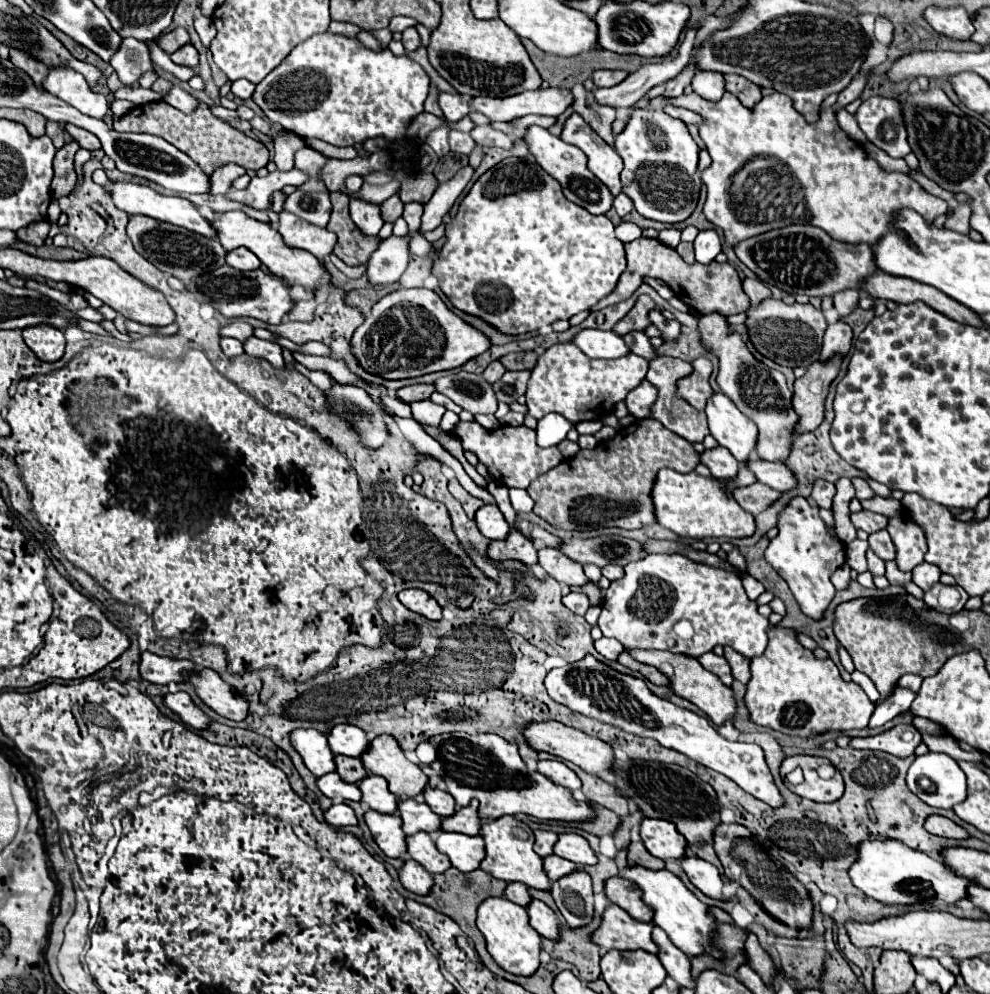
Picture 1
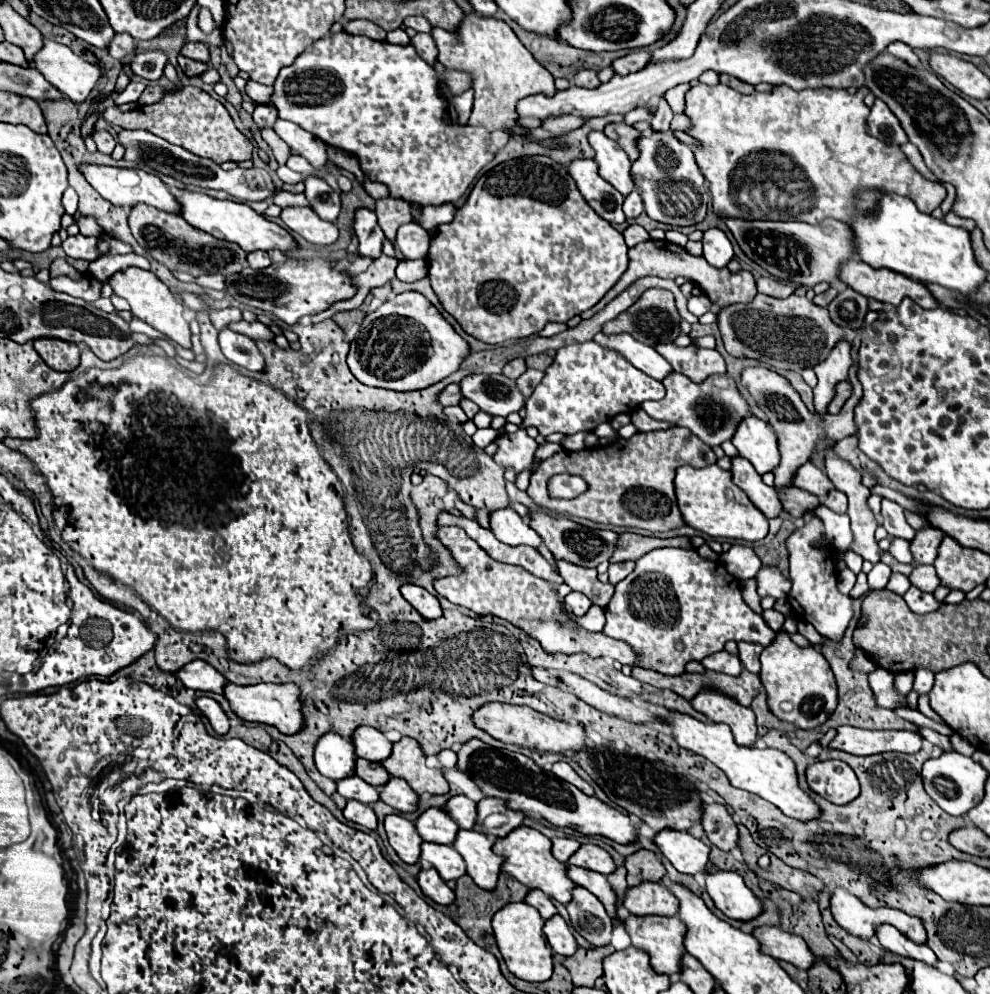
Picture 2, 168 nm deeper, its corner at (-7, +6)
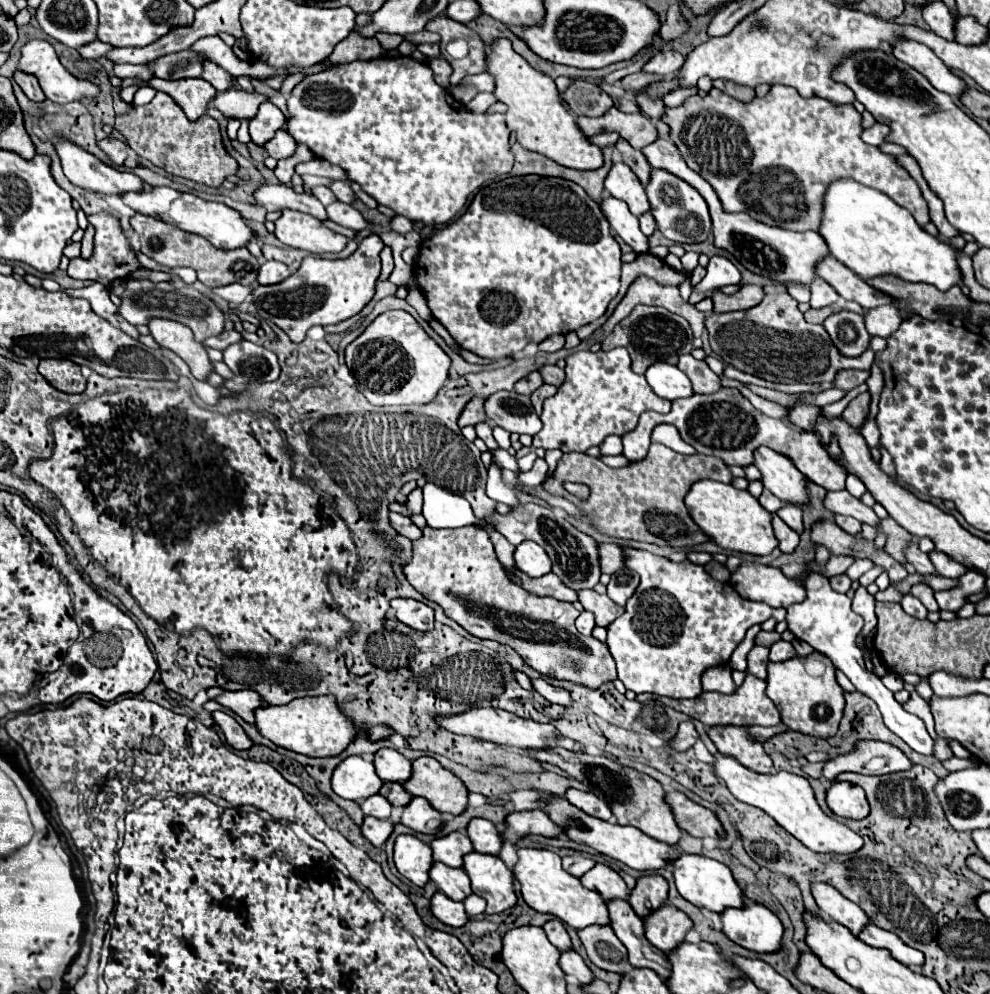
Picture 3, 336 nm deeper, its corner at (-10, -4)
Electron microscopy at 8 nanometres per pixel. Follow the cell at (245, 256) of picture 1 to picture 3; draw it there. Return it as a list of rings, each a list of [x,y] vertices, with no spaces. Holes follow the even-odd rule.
[[[267,260],[261,264],[259,268],[259,274],[257,274],[257,282],[259,284],[277,284],[277,282],[283,282],[287,276],[289,276],[289,268],[281,262],[275,262],[275,260]]]

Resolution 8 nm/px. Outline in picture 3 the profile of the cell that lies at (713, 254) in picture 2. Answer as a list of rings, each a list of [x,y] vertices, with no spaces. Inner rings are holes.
[[[711,256],[705,278],[699,284],[691,286],[691,290],[693,292],[709,292],[713,288],[727,286],[727,284],[739,284],[739,282],[741,282],[741,274],[733,266],[731,260],[727,260],[725,256]]]

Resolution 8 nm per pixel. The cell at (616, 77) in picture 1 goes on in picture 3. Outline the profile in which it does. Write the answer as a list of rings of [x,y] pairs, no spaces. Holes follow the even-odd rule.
[[[665,50],[665,52],[657,52],[645,66],[641,72],[647,74],[661,74],[661,76],[669,76],[675,74],[681,66],[683,66],[685,56],[673,50]]]

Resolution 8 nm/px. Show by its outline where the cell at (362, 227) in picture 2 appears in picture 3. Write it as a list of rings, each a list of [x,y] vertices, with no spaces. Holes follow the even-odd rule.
[[[369,234],[345,260],[323,260],[307,256],[299,270],[287,280],[273,286],[255,286],[251,300],[259,318],[277,324],[293,342],[301,342],[307,330],[315,324],[327,326],[355,316],[375,294],[375,282],[381,274],[379,254],[383,246],[385,244],[377,234]]]

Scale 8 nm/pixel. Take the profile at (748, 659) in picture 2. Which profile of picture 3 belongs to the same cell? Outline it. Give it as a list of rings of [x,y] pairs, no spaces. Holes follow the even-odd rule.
[[[753,646],[747,656],[747,672],[765,680],[767,676],[767,664],[769,664],[769,648],[767,646]]]

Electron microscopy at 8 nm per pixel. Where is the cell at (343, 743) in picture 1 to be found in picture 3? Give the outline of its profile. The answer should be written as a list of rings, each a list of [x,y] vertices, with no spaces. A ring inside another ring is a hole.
[[[393,748],[375,752],[375,770],[383,782],[401,782],[411,776],[411,762]]]

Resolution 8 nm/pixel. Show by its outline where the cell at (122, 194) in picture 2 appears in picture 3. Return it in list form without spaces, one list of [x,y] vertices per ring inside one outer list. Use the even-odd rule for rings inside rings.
[[[55,138],[55,148],[61,158],[61,166],[65,176],[71,180],[71,184],[97,192],[97,194],[127,194],[127,192],[143,192],[145,182],[131,174],[131,172],[119,172],[95,156],[89,156],[89,152],[83,152],[83,148]]]

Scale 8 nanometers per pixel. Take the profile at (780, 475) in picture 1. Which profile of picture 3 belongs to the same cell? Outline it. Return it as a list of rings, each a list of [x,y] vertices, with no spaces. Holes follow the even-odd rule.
[[[837,490],[837,492],[827,492],[823,506],[835,514],[843,514],[843,516],[853,516],[863,524],[871,524],[877,526],[879,518],[875,516],[873,508],[867,508],[861,500],[853,498],[847,490]]]

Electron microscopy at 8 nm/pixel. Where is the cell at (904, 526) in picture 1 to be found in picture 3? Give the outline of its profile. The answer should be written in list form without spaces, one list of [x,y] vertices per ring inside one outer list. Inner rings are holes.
[[[939,550],[929,552],[929,560],[933,562],[935,570],[937,570],[941,576],[945,576],[945,578],[959,578],[959,576],[967,570],[963,564],[951,560],[947,554],[943,554],[943,552],[939,552]]]

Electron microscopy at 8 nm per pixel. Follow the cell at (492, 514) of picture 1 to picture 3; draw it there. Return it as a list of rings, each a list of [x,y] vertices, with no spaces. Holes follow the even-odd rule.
[[[525,540],[515,548],[513,560],[515,560],[515,566],[529,576],[543,576],[551,572],[551,560],[547,552],[531,540]]]

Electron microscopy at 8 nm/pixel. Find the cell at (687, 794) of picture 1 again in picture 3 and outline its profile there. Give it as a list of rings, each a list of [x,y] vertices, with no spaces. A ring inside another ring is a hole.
[[[545,748],[545,750],[535,750],[529,752],[533,754],[537,760],[541,762],[549,762],[559,766],[565,774],[569,774],[571,778],[583,782],[595,796],[599,796],[601,800],[605,800],[611,808],[611,812],[615,814],[617,822],[621,826],[635,826],[641,832],[645,832],[647,836],[665,842],[665,844],[677,844],[679,838],[685,834],[677,820],[675,814],[671,812],[669,802],[665,800],[665,790],[663,786],[653,780],[647,774],[641,774],[635,768],[627,768],[623,764],[619,764],[617,760],[609,760],[605,756],[591,756],[585,752],[571,752],[565,748]]]

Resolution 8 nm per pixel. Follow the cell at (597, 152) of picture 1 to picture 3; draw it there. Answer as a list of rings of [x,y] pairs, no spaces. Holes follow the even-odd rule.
[[[613,162],[611,170],[605,178],[605,190],[611,196],[623,200],[635,216],[641,216],[643,212],[649,210],[649,202],[647,202],[643,184],[639,180],[635,180],[635,172],[631,172],[631,168],[623,162]]]

